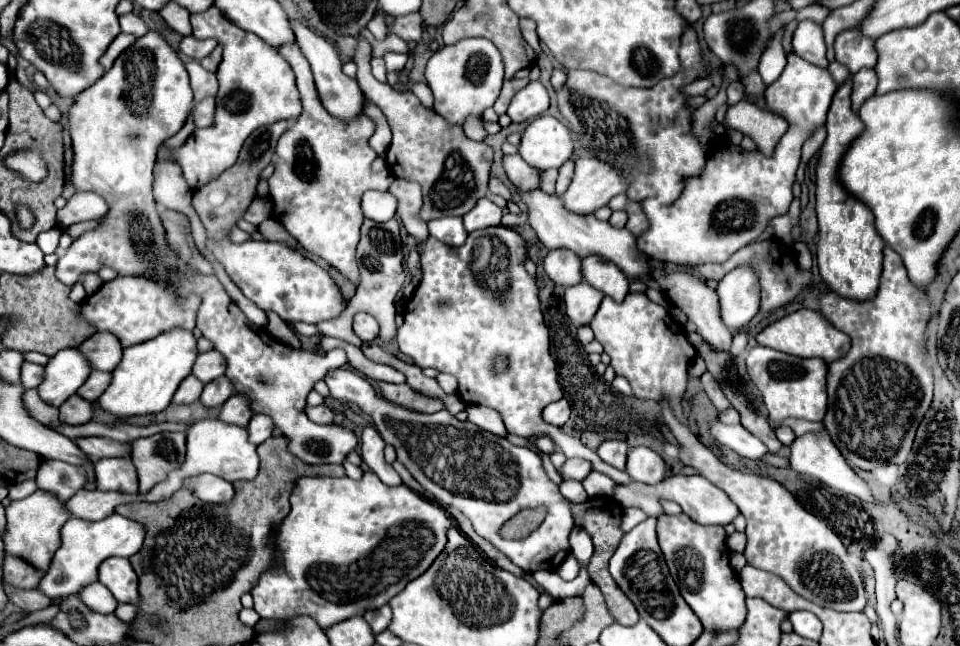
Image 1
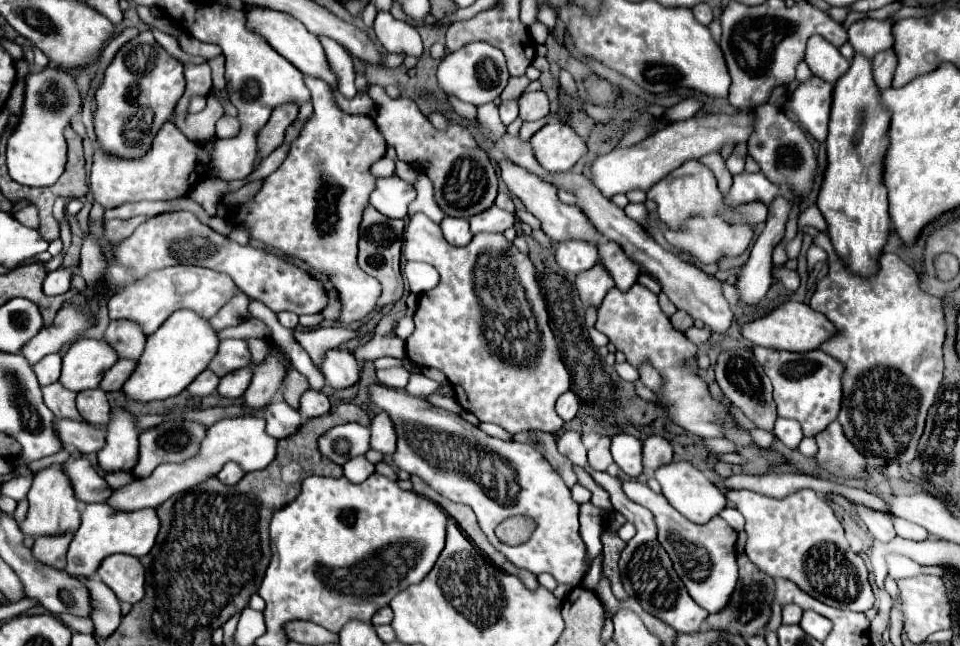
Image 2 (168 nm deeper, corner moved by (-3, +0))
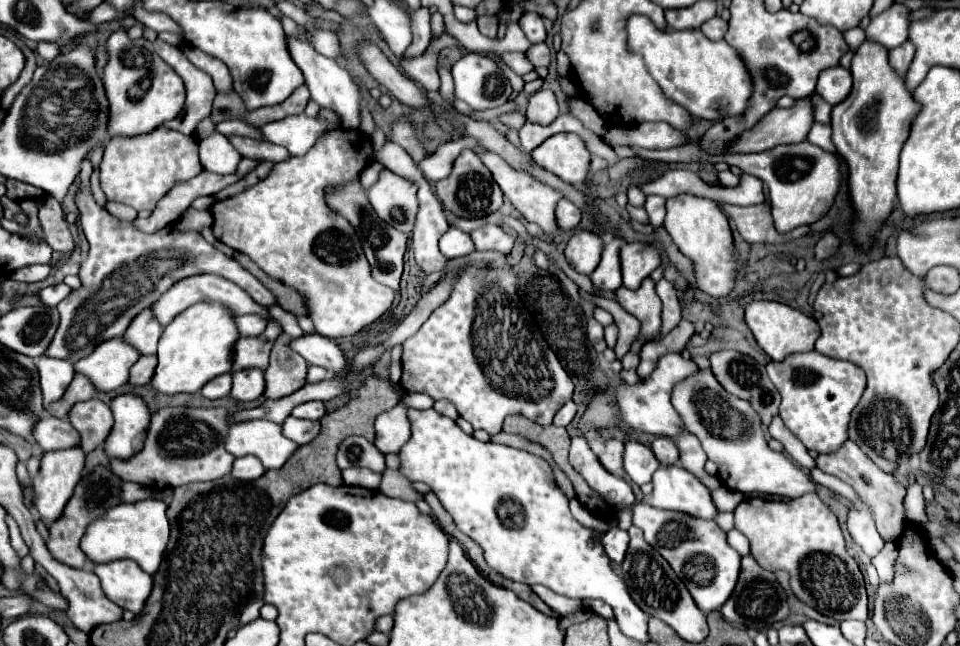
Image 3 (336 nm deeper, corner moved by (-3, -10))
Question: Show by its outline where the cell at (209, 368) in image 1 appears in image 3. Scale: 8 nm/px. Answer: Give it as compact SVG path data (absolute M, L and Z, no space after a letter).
M262 337L238 339L234 345L234 357L232 357L230 373L242 371L242 369L266 369L270 347L272 347L272 343L264 341Z

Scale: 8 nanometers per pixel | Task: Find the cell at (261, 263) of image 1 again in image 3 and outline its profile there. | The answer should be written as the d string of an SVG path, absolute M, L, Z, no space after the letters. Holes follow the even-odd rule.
M86 157L82 161L82 171L80 171L82 183L76 193L80 227L90 243L88 257L80 267L82 287L78 291L72 291L58 305L60 325L50 347L44 353L46 357L66 359L74 363L90 355L94 347L100 345L102 341L120 337L130 325L130 321L148 305L152 305L172 283L200 273L216 273L220 277L238 283L262 307L278 305L270 289L266 289L236 259L224 255L222 251L206 243L198 231L182 231L176 227L176 223L172 223L160 229L158 233L148 235L148 233L138 233L132 227L132 223L118 221L116 217L112 217L106 209L94 203L88 183L90 173L92 173L92 163L90 157ZM166 273L176 273L176 275L166 275Z

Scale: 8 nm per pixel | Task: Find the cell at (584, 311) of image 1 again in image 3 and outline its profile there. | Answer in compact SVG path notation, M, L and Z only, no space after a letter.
M612 239L610 243L606 243L606 247L602 251L602 261L594 269L594 273L590 275L590 281L592 281L594 289L616 291L622 285L622 273L620 273L620 265L618 265L620 245L622 245L620 239Z

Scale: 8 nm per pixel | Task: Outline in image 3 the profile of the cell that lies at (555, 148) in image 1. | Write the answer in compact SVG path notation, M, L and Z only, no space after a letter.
M576 133L548 137L532 151L532 159L566 183L582 183L588 173L590 153Z

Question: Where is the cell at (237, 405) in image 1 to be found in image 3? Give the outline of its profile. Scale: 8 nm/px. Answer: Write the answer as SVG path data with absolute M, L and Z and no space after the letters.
M276 341L270 351L270 365L264 371L266 399L280 399L288 393L294 393L306 383L306 367L302 355L292 351L286 343Z

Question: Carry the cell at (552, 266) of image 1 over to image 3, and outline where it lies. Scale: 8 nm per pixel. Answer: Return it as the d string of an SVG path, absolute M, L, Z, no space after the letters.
M578 231L570 237L570 241L566 243L564 255L566 261L584 275L590 275L600 261L602 255L602 239L596 233L590 231Z

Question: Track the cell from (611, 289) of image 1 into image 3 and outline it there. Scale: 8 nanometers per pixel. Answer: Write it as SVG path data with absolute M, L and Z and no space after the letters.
M624 243L620 247L622 281L626 289L638 289L638 285L660 267L660 251L646 243Z

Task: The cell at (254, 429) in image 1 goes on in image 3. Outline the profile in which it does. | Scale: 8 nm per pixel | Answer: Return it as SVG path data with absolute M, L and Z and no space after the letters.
M290 415L282 423L282 433L298 445L310 443L318 435L318 431L320 431L320 421L306 421Z

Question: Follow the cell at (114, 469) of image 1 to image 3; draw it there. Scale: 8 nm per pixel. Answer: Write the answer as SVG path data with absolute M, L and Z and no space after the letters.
M118 395L110 407L114 413L114 427L106 437L104 453L112 459L126 461L142 449L150 413L144 401L136 395Z

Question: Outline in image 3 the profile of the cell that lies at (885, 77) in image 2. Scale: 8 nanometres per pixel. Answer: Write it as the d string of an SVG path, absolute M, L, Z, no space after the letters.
M908 41L902 43L898 49L890 49L888 53L888 59L890 59L890 67L898 73L898 75L904 75L912 63L912 57L914 57L914 45L910 45Z

